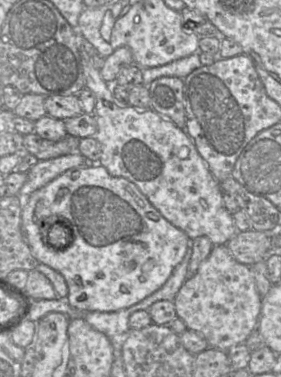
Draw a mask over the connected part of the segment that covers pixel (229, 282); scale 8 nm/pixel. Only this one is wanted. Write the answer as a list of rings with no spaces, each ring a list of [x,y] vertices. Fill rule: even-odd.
[[[225,244],[213,246],[197,272],[185,280],[173,302],[177,317],[184,321],[187,329],[202,335],[209,347],[228,351],[237,344],[245,343],[252,331],[257,329],[262,308],[261,299],[250,266],[236,261]]]

